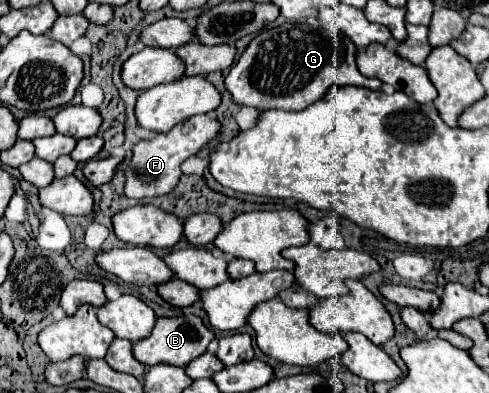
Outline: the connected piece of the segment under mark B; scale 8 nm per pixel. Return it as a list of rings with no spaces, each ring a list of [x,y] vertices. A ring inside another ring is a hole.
[[[178,316],[178,318],[158,318],[152,334],[148,340],[140,340],[134,344],[132,352],[134,358],[146,366],[152,364],[172,364],[172,366],[186,366],[194,358],[202,356],[208,348],[208,344],[214,340],[214,332],[204,326],[204,322],[198,316]]]

